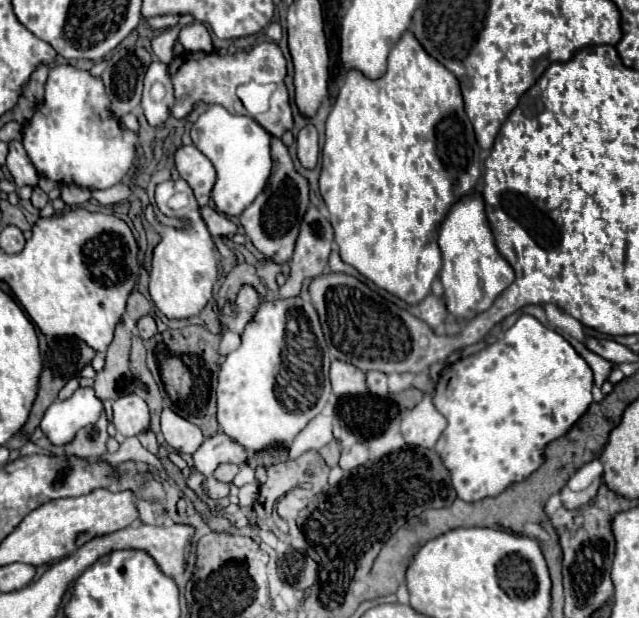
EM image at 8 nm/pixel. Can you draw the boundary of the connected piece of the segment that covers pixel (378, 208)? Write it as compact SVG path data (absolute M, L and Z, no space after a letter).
M411 31L403 33L399 43L391 49L389 61L387 61L387 73L381 79L369 81L359 71L347 71L345 85L341 87L337 101L333 105L333 111L329 113L329 119L327 119L327 139L325 139L325 145L323 145L323 167L321 167L321 177L319 177L319 193L325 201L325 205L329 207L329 221L331 221L333 231L335 231L335 243L339 245L341 259L347 265L353 265L363 277L373 281L379 289L385 289L387 293L403 299L409 305L421 303L429 295L433 279L441 271L441 251L437 247L439 227L441 227L443 219L447 217L449 209L459 199L475 193L475 189L479 185L479 179L481 179L481 157L479 157L479 153L481 153L481 149L475 141L471 121L465 115L463 97L461 97L459 83L457 83L455 75L451 71L447 71L433 57L427 57L427 53L419 45L419 41L415 41Z

